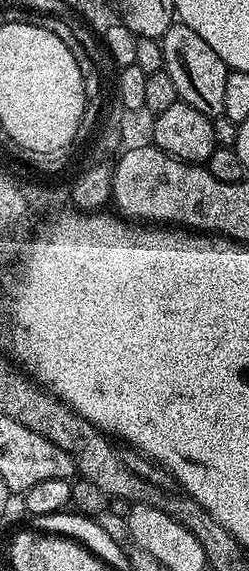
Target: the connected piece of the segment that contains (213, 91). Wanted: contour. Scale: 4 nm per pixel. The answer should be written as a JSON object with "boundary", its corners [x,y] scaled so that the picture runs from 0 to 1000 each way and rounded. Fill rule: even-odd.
{"boundary":[[[703,37],[651,60],[651,114],[671,131],[707,152],[719,175],[771,191],[803,191],[803,198],[847,205],[892,201],[900,191],[900,142],[908,140],[912,116],[863,89],[795,63],[775,51],[755,51],[727,37]]]}

